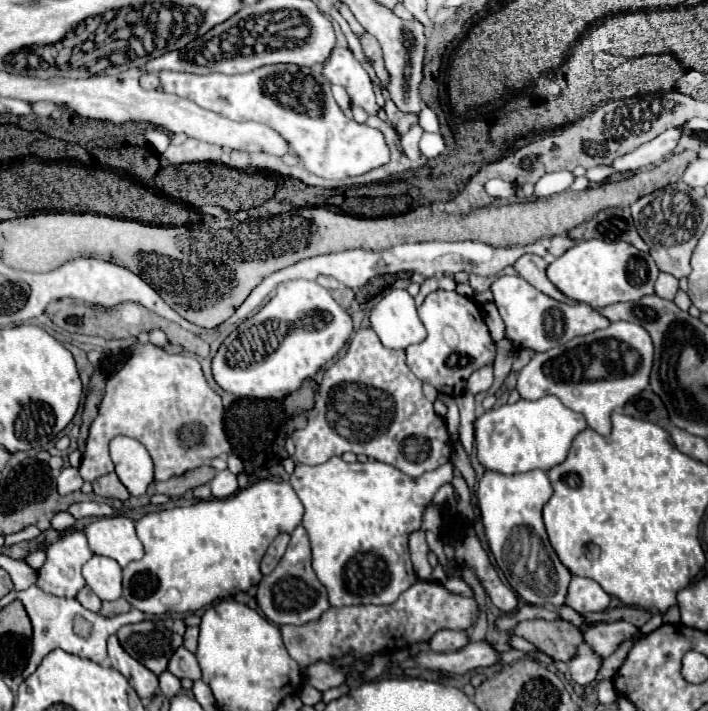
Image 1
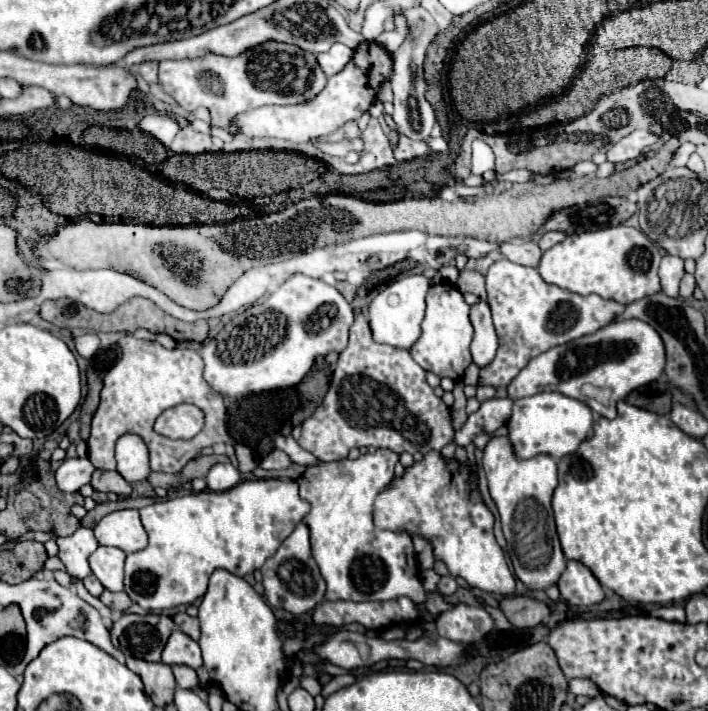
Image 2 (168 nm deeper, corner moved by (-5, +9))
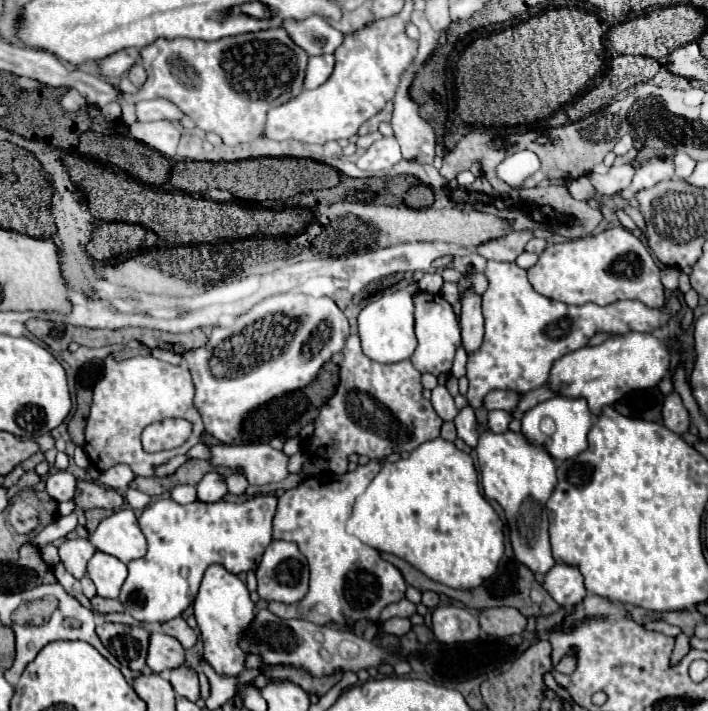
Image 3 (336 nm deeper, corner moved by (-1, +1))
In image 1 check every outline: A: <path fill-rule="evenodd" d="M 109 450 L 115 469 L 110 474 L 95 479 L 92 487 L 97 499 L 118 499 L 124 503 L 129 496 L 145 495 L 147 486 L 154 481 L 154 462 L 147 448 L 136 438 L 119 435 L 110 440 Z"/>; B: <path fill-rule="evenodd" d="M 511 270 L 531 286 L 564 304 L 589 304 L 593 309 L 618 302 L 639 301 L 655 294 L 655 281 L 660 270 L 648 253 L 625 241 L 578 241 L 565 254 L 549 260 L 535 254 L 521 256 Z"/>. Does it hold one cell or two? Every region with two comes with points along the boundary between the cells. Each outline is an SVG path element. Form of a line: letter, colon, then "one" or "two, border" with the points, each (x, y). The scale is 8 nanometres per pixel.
A: two, border (114, 471), (121, 483), (131, 495)
B: two, border (549, 260), (546, 268), (548, 279), (577, 303)

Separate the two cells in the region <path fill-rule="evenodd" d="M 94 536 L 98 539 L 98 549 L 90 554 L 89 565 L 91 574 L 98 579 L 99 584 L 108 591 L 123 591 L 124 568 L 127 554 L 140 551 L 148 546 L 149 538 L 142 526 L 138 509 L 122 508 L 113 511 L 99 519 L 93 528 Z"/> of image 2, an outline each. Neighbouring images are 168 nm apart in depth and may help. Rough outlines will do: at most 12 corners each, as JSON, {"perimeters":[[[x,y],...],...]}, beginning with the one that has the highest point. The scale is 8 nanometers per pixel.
{"perimeters":[[[139,510],[104,515],[93,532],[100,545],[126,554],[149,542]],[[99,545],[91,574],[108,591],[123,591],[127,554]]]}

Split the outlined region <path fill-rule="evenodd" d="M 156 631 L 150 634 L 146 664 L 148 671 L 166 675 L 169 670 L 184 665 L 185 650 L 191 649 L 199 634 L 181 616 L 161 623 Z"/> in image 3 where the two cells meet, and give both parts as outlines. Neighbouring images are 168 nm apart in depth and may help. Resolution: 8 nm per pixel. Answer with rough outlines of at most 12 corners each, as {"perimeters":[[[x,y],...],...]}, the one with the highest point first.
{"perimeters":[[[181,616],[161,623],[159,630],[175,637],[184,650],[198,641]],[[151,631],[148,671],[166,675],[186,651],[175,637]]]}

